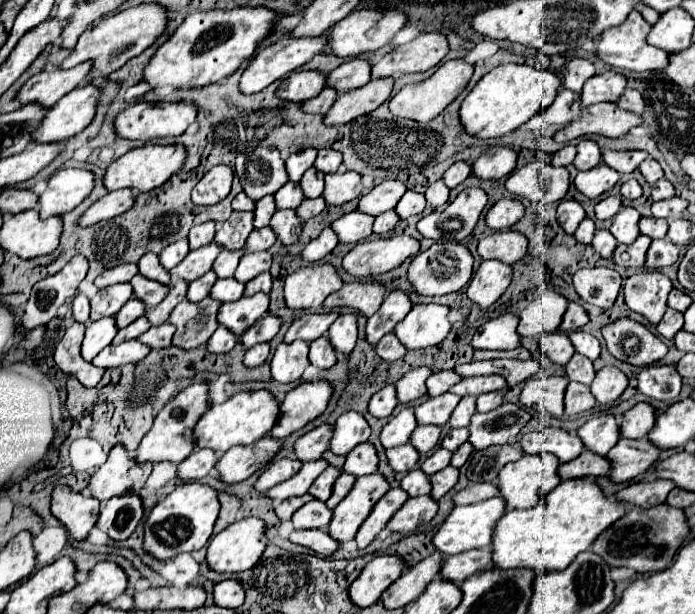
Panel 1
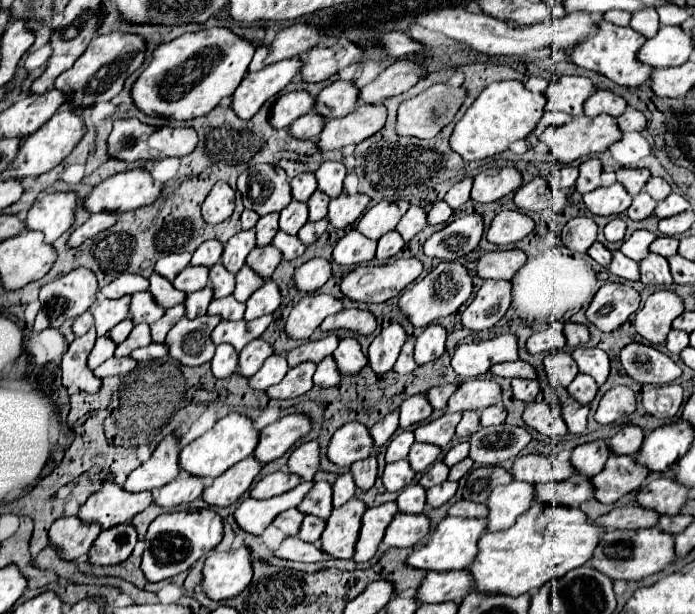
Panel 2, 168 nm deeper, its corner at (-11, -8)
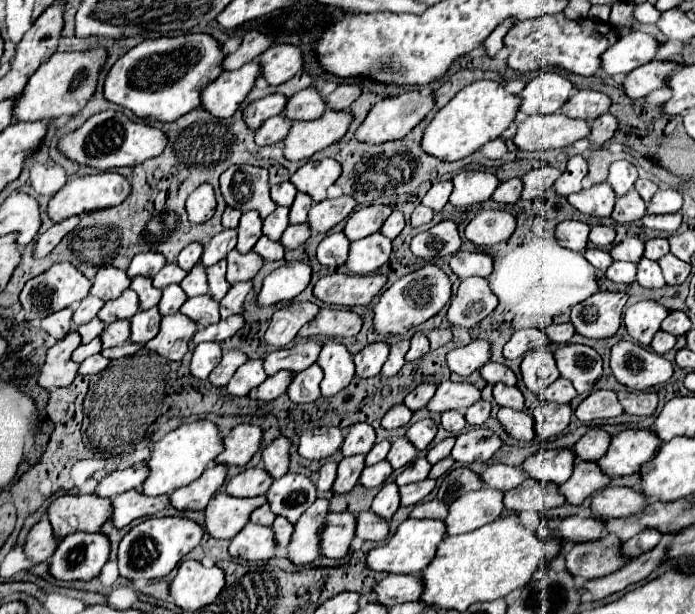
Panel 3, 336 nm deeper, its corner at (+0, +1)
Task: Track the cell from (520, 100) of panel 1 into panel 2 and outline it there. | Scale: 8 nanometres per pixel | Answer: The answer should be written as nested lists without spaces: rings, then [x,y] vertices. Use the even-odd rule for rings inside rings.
[[[503,80],[489,84],[457,122],[451,134],[451,148],[465,160],[483,160],[509,148],[509,144],[527,138],[545,114],[545,94],[535,94],[519,80]]]

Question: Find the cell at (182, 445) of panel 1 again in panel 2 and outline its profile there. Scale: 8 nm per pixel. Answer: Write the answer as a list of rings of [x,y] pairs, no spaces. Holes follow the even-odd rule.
[[[175,432],[167,434],[153,450],[151,458],[129,474],[123,488],[129,492],[141,492],[161,488],[167,482],[175,480],[181,474],[179,450],[181,450],[179,436]]]

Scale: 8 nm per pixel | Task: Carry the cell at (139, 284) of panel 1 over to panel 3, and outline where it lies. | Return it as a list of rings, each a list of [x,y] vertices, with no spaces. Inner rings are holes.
[[[128,289],[120,299],[106,301],[104,309],[100,309],[100,313],[98,313],[98,319],[108,325],[108,323],[114,323],[118,319],[134,317],[138,313],[138,309],[140,309],[138,307],[138,297],[132,289]]]

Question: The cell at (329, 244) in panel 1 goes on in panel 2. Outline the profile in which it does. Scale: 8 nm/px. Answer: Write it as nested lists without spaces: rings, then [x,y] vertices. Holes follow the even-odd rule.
[[[311,258],[295,272],[295,282],[301,292],[319,290],[331,276],[331,260],[327,258]]]

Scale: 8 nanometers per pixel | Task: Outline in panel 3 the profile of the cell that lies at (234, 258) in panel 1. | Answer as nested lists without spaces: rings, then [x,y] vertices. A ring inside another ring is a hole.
[[[196,265],[194,269],[192,269],[192,273],[188,273],[184,279],[182,279],[182,283],[180,283],[180,287],[184,289],[184,293],[188,295],[188,297],[196,297],[196,295],[206,295],[208,293],[208,285],[206,285],[206,281],[204,281],[204,267],[202,265]]]

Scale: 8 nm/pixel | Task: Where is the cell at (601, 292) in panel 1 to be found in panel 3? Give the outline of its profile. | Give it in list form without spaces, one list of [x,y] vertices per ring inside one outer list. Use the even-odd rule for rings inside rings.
[[[596,293],[572,309],[572,325],[588,339],[608,339],[622,325],[626,293]]]

